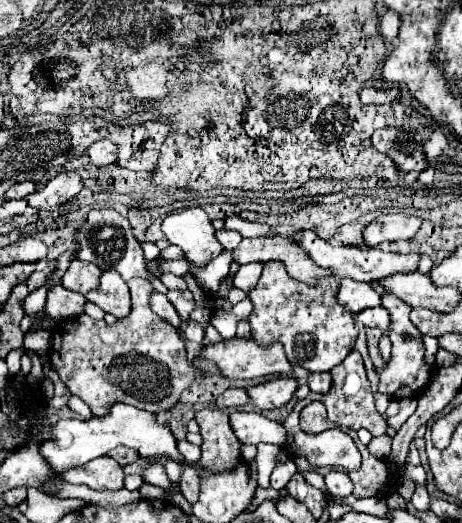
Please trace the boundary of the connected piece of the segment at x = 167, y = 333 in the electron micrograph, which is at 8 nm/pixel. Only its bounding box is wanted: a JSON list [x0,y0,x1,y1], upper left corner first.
[49,280,207,416]

